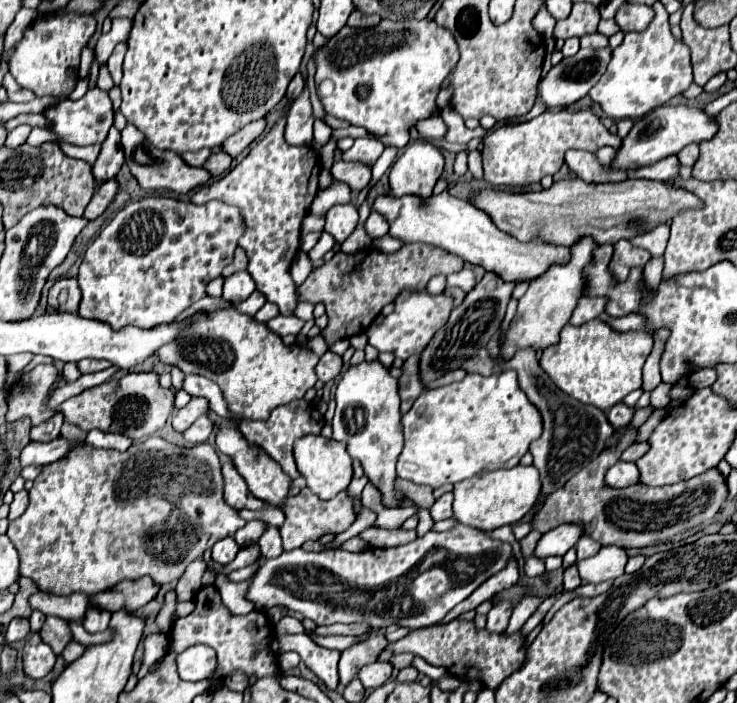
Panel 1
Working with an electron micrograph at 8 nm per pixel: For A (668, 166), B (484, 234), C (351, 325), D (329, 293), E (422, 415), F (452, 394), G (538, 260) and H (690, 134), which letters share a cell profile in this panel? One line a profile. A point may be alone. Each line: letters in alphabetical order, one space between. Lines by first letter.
A
B G
C D
E F
H

